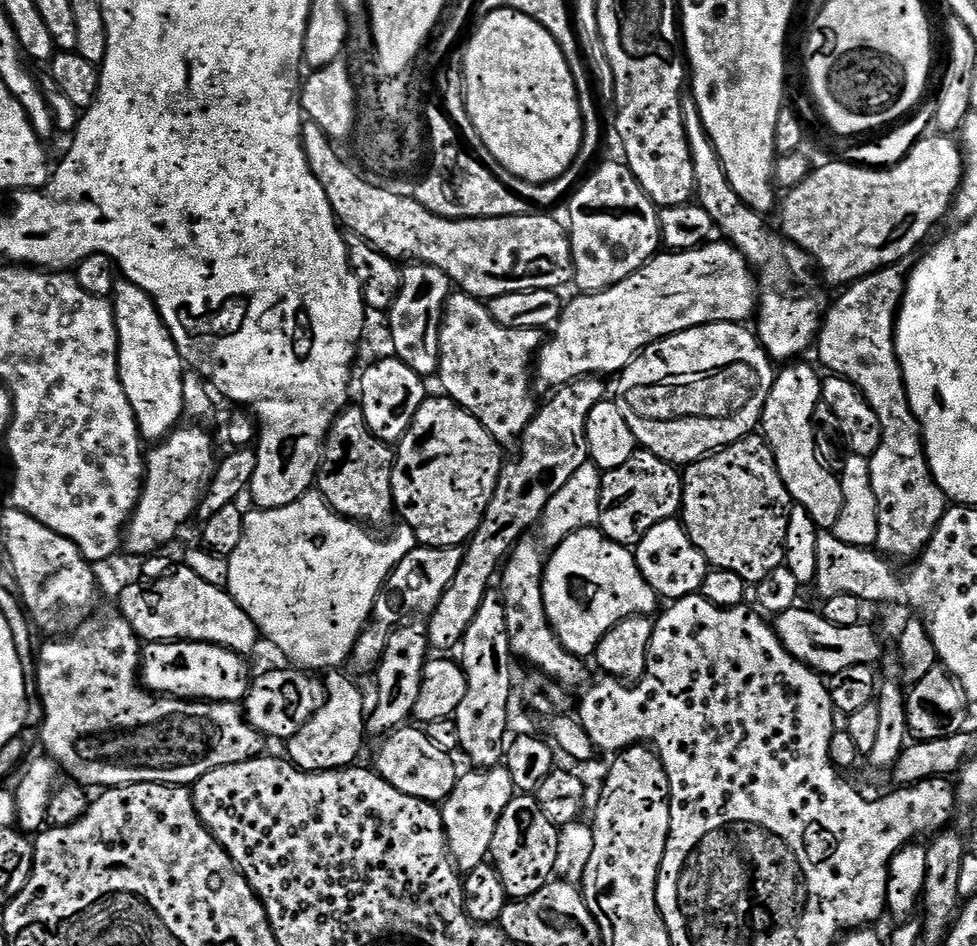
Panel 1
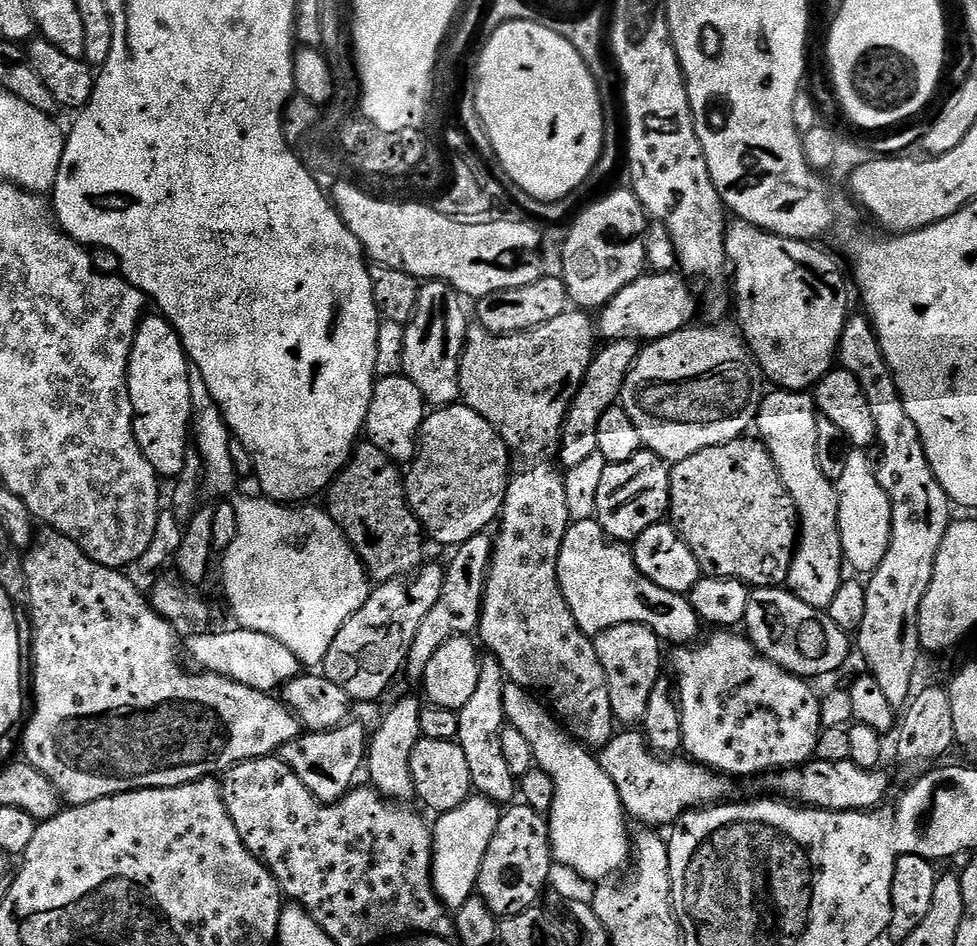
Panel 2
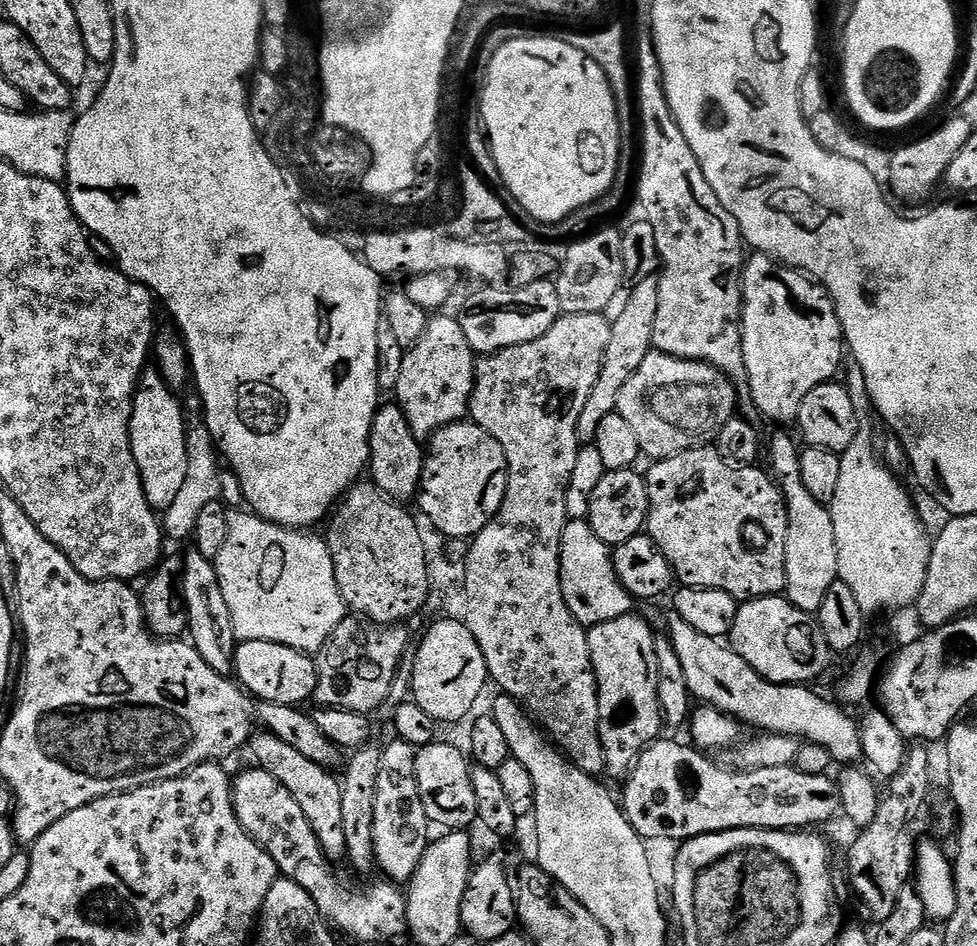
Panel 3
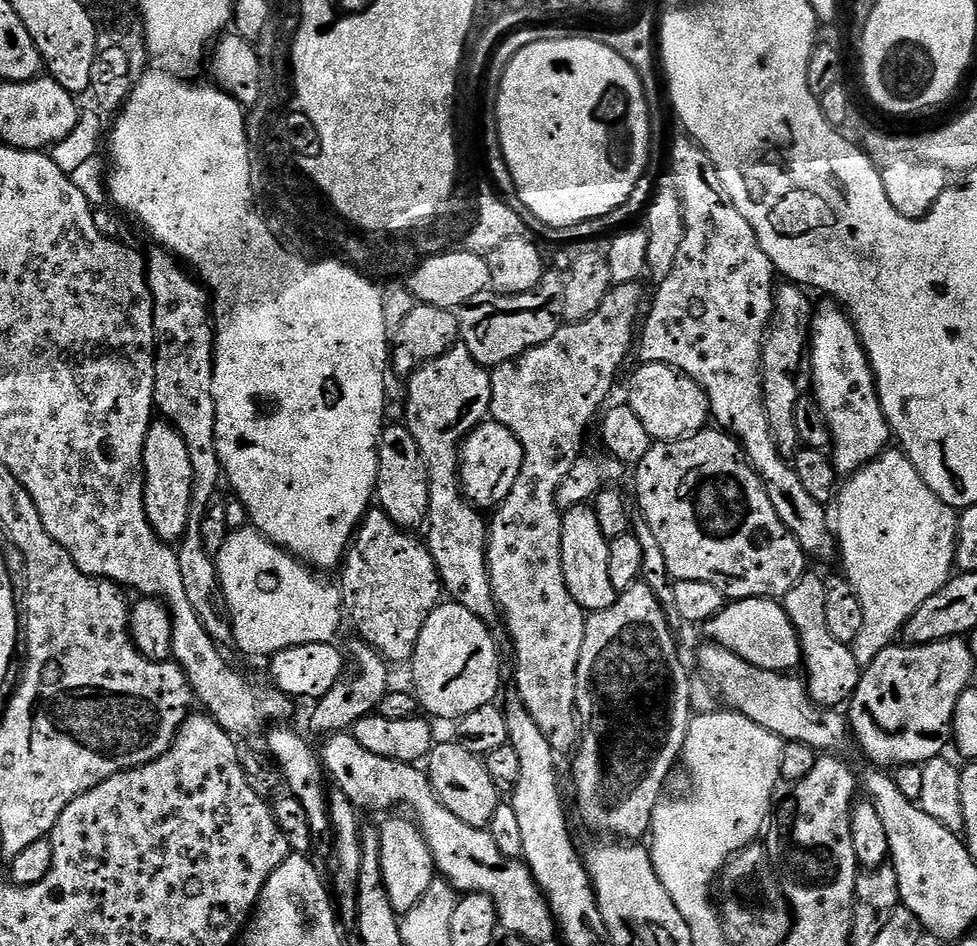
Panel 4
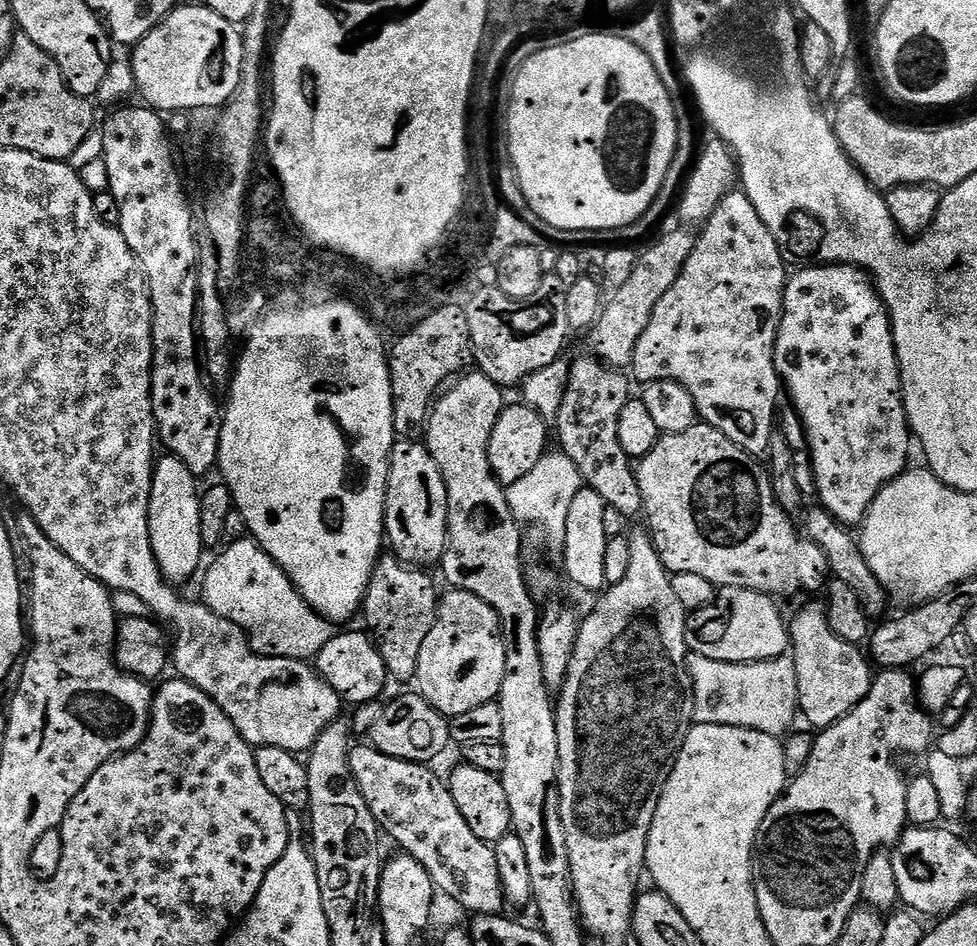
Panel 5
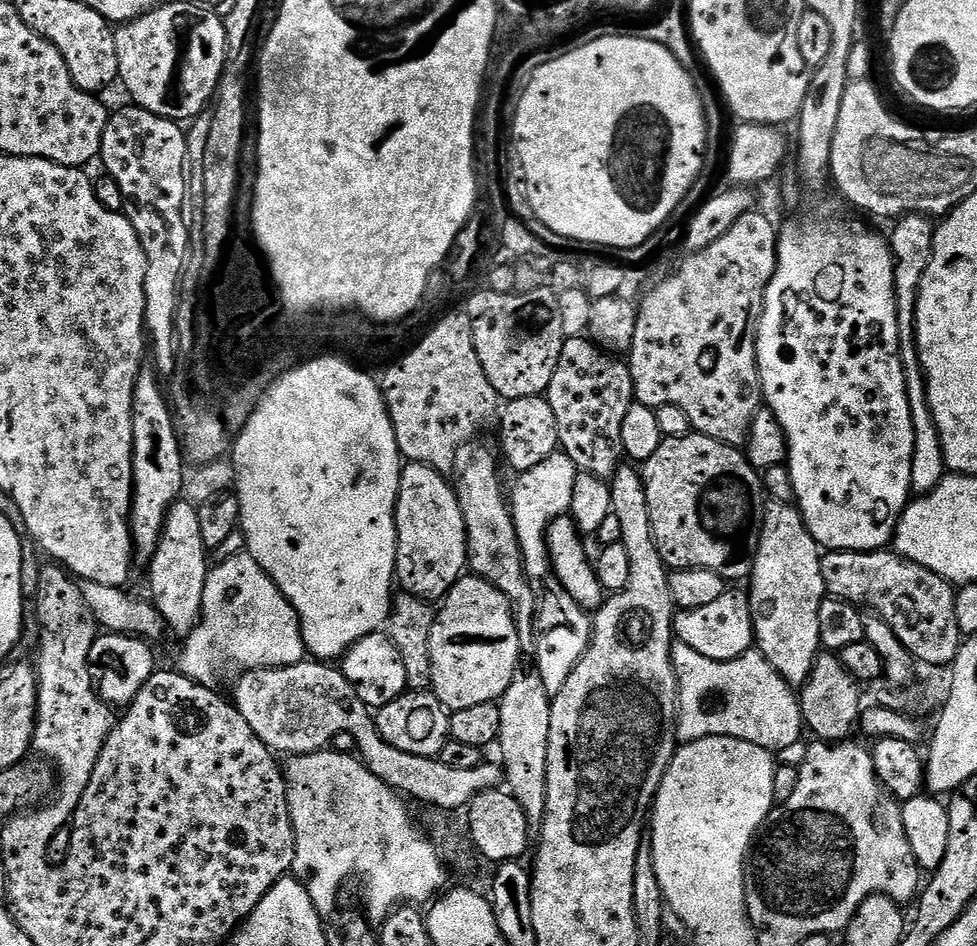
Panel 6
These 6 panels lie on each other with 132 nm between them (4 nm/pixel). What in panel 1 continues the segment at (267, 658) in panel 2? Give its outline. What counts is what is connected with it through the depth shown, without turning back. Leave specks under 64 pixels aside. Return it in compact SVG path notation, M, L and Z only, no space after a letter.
M166 640L148 642L140 653L140 678L147 691L158 696L172 696L176 700L206 700L213 704L235 704L243 701L252 685L253 677L248 676L248 664L243 655L226 650L217 644L203 644L193 640Z

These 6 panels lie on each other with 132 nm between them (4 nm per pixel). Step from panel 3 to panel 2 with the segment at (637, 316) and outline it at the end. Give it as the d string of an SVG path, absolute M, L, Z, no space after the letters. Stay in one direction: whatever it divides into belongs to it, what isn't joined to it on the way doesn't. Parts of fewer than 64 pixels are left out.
M632 338L609 340L593 356L590 366L584 375L584 381L580 383L580 388L576 391L576 396L568 408L568 417L564 419L564 427L560 429L558 460L565 469L578 466L578 462L586 462L586 458L590 458L590 454L596 452L596 447L598 446L598 422L602 422L602 414L606 414L606 410L610 410L619 401L620 392L624 388L628 372L634 366L637 356L640 355L640 349L641 345Z

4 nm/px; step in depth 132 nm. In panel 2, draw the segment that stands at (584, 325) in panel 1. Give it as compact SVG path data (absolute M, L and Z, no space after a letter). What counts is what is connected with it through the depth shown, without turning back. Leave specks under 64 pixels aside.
M657 272L638 277L634 282L630 282L630 286L622 289L611 302L599 309L599 335L605 341L632 337L651 342L681 332L693 323L692 314L696 310L696 302L688 290L687 283L689 284L689 281L676 272Z

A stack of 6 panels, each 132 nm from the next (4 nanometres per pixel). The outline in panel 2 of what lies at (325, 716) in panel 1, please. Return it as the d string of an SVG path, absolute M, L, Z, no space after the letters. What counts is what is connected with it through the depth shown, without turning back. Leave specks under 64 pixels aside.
M345 722L328 732L308 732L297 740L291 740L278 749L278 758L298 774L302 786L310 790L323 804L335 804L357 783L356 775L361 775L366 764L369 733L364 733L360 724Z

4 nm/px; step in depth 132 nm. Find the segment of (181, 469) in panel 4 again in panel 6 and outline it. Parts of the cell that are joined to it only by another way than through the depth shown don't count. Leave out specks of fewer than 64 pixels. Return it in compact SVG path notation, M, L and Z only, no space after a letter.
M181 498L173 504L164 523L158 548L150 561L152 569L148 580L152 583L150 599L162 614L169 629L177 628L182 634L192 632L202 610L202 594L206 590L206 578L210 571L210 552L202 542L202 530L198 530L197 505Z

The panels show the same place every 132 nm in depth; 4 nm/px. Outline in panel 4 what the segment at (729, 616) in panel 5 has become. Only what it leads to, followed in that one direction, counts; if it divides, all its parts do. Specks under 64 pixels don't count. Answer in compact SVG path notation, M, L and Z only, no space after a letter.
M733 600L725 603L724 609L719 614L703 625L702 632L708 635L709 641L721 644L726 650L738 654L746 662L753 664L755 668L761 668L764 672L791 673L792 668L799 669L802 664L800 651L800 639L790 622L790 618L784 613L783 603L774 600Z

